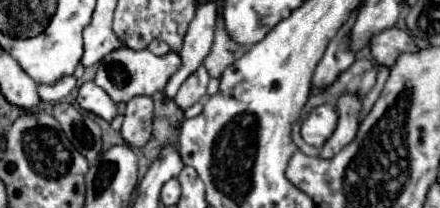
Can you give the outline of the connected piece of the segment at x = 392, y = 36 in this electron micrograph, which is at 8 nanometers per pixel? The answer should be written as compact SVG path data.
M398 27L384 29L384 33L378 33L370 41L370 53L378 65L392 67L400 53L404 51L416 51L416 43L410 37L408 31L402 31Z

